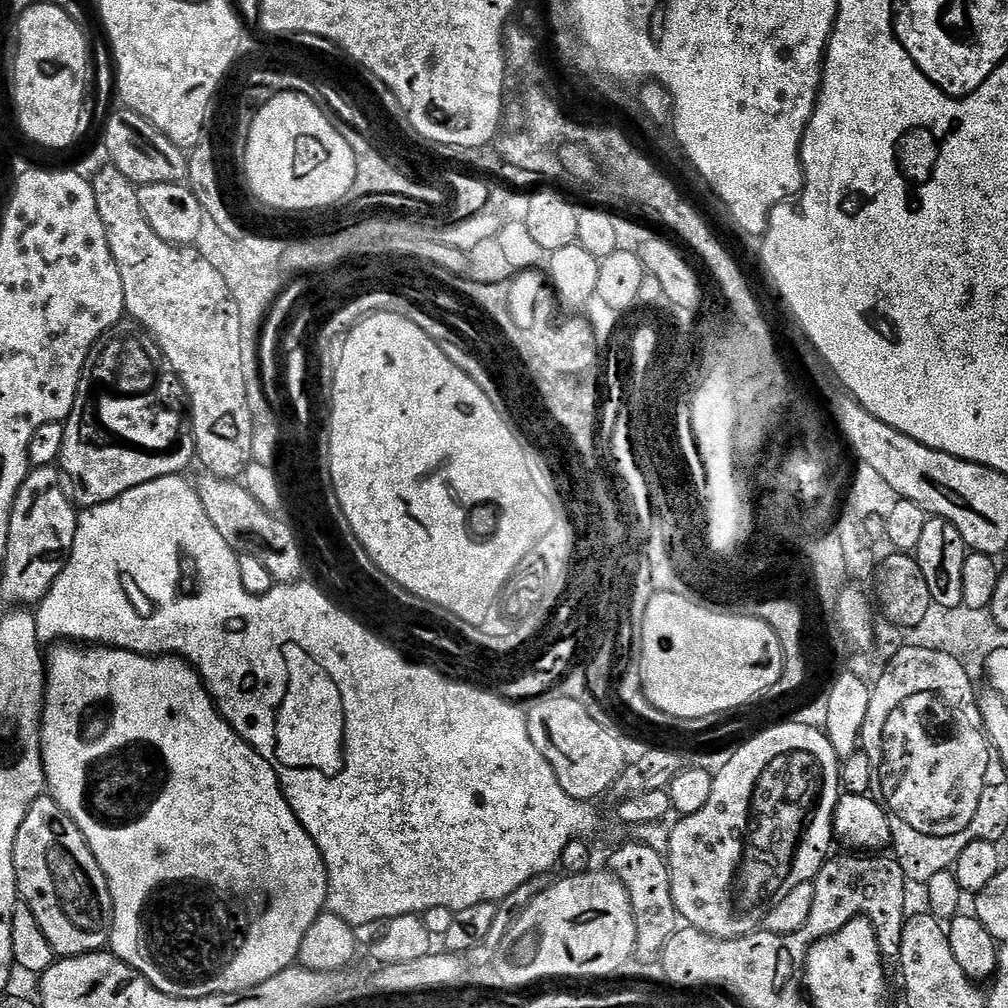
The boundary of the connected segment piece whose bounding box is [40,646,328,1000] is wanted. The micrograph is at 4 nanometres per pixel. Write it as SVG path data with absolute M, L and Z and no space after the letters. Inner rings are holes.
M64 646L68 648L56 648L46 660L46 687L44 689L44 718L40 725L40 741L42 742L42 750L44 751L44 779L46 781L47 791L50 793L52 799L56 800L64 813L73 820L78 826L78 830L82 830L82 834L86 838L86 842L90 846L90 850L94 854L94 858L98 858L98 866L102 866L102 874L106 874L108 885L110 886L110 894L112 895L112 922L128 922L130 930L128 936L136 936L140 932L139 928L139 913L141 905L144 904L145 897L148 892L156 885L160 885L160 881L175 880L176 877L204 877L204 880L215 881L218 885L223 885L228 888L236 889L238 893L254 894L259 899L265 897L270 898L270 907L268 913L263 918L258 918L255 927L252 927L252 940L256 940L256 960L236 960L236 964L232 964L232 976L224 976L223 979L213 981L208 984L208 987L194 988L194 990L184 990L184 998L197 1000L198 998L206 998L207 996L217 996L218 994L238 994L247 988L258 986L262 982L274 978L274 974L282 974L282 970L293 967L300 959L300 947L302 946L302 938L306 938L306 930L310 930L310 926L314 926L314 922L325 911L328 902L328 871L324 865L322 854L318 850L318 846L310 838L310 834L306 834L306 830L298 822L298 818L294 814L294 810L288 804L288 799L284 796L283 790L280 788L280 779L278 774L270 766L270 762L266 762L266 758L262 758L262 754L258 754L251 748L248 743L239 736L239 734L228 725L228 721L220 715L219 710L216 708L212 696L208 692L208 687L204 685L204 679L200 677L200 673L188 663L187 660L179 656L169 656L167 654L145 654L142 652L128 652L124 648L110 648L107 646ZM140 780L148 780L148 813L145 814L141 820L136 820L136 803L140 800Z

